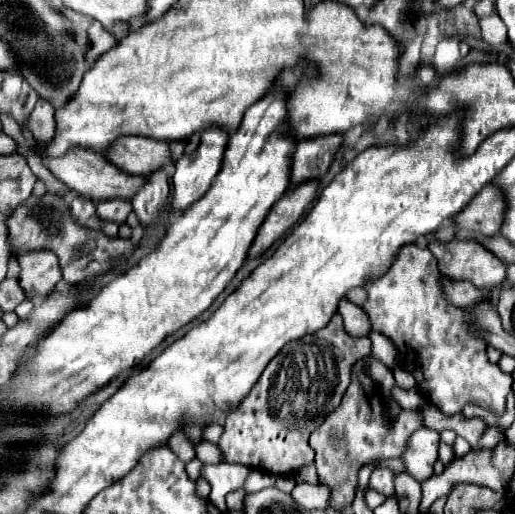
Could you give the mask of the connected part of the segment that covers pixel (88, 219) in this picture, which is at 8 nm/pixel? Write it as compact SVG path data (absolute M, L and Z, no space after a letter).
M77 197L71 203L71 213L73 213L75 221L79 221L81 225L91 227L91 229L99 229L99 231L103 231L109 237L117 237L117 225L101 221L97 217L97 213L95 213L95 201L93 199L89 199L89 197Z

